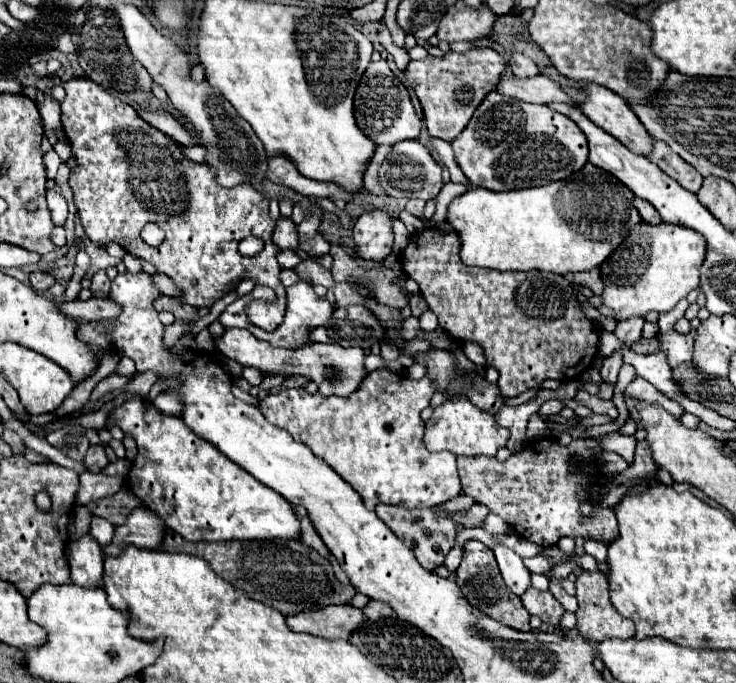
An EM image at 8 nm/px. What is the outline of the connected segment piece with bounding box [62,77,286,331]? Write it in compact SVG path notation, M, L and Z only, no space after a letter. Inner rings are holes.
M86 77L72 79L64 83L64 89L66 99L62 101L62 127L72 145L72 153L78 159L78 169L70 175L70 189L74 193L74 203L88 239L96 245L116 241L132 255L150 261L158 269L158 273L168 275L180 289L180 295L174 299L196 309L212 307L218 299L232 291L232 283L252 279L254 285L266 285L274 289L278 297L282 297L282 305L278 307L278 299L276 303L254 301L248 305L246 311L250 323L266 331L276 329L284 319L284 313L280 313L280 309L286 309L286 287L280 281L282 267L276 259L282 249L272 241L276 221L270 217L268 201L262 197L262 193L258 193L252 185L222 189L218 181L214 181L214 169L210 169L210 165L190 161L182 153L182 147L178 143L142 121L130 105L110 95L94 81ZM146 223L156 223L166 233L162 245L150 247L142 241L140 231ZM250 235L264 241L264 251L254 257L242 257L238 253L238 243Z

